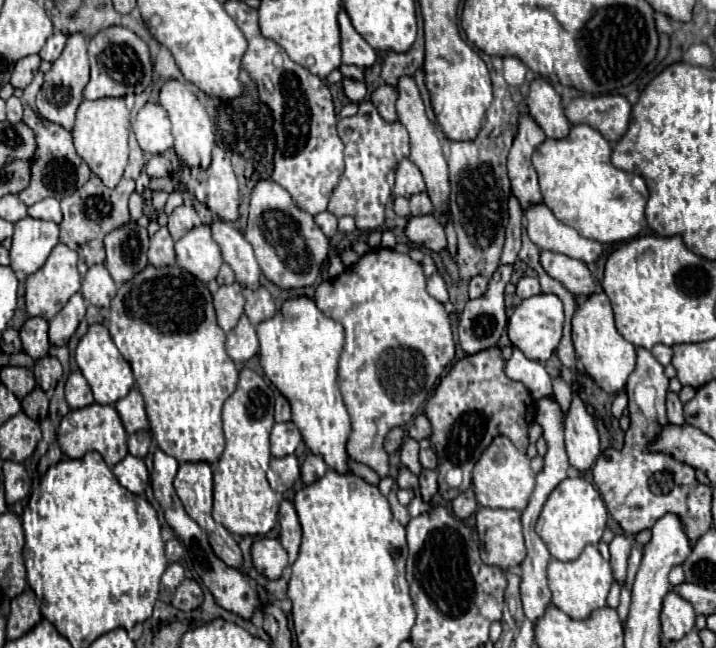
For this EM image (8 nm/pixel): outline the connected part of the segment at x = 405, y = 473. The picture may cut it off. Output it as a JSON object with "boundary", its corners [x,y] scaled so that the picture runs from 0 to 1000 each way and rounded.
{"boundary":[[[561,721],[561,724],[559,724],[553,745],[556,745],[556,752],[559,752],[559,755],[573,755],[573,752],[575,752],[575,755],[584,755],[584,736],[581,736],[581,733],[575,733],[567,721]]]}

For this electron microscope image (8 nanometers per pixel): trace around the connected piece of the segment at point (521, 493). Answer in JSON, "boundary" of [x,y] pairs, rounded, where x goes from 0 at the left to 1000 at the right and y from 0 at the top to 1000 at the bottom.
{"boundary":[[[698,671],[676,693],[673,705],[665,711],[659,755],[665,761],[665,773],[673,782],[732,789],[732,782],[737,779],[740,761],[746,758],[746,739],[749,739],[749,730],[740,724],[740,708],[732,699],[726,699],[709,674]]]}

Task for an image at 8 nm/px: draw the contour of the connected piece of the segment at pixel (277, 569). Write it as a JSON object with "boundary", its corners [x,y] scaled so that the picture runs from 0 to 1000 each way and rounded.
{"boundary":[[[360,832],[352,841],[352,866],[360,884],[374,894],[388,894],[402,872],[402,856],[388,832]]]}

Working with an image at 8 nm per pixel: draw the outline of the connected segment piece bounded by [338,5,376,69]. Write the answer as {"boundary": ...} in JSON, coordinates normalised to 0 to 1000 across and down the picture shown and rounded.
{"boundary":[[[475,8],[472,39],[475,39],[475,57],[478,57],[478,97],[497,100],[503,106],[511,106],[511,103],[522,100],[525,79],[494,45],[494,39],[489,35],[486,20],[480,17],[480,8]]]}

